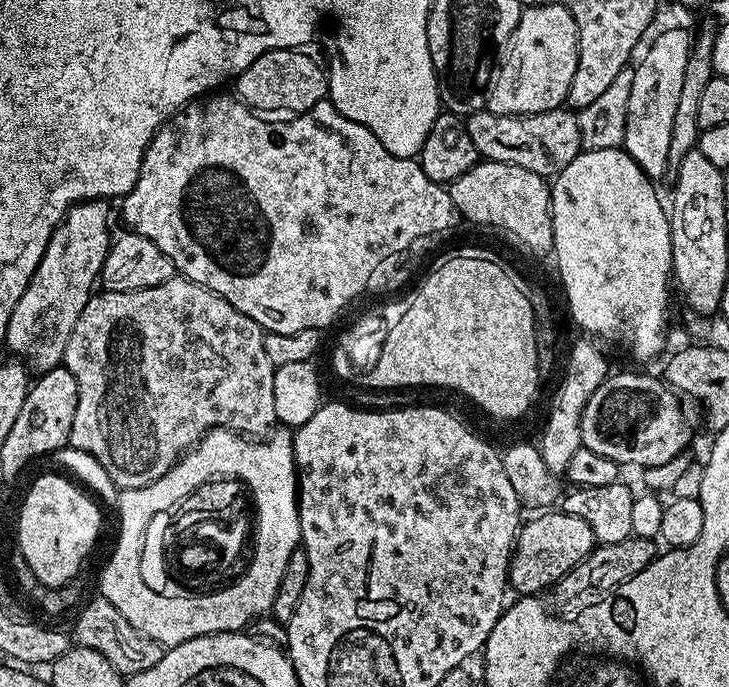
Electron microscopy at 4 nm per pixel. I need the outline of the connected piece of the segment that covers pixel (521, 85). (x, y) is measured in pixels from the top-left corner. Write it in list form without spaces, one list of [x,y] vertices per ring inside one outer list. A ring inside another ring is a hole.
[[[559,2],[525,7],[518,18],[518,26],[502,45],[498,67],[490,81],[487,111],[521,116],[535,112],[549,112],[567,101],[574,70],[578,70],[580,35],[574,14]]]

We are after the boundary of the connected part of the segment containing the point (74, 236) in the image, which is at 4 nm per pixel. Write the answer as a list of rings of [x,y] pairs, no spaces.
[[[81,200],[66,213],[64,221],[54,230],[42,254],[42,262],[38,262],[38,270],[34,270],[34,278],[30,278],[30,286],[26,286],[22,298],[18,298],[18,306],[14,306],[14,314],[10,314],[3,343],[12,352],[29,351],[27,363],[33,373],[48,372],[64,359],[64,347],[68,336],[72,332],[74,322],[78,322],[78,314],[82,314],[89,296],[93,295],[100,267],[103,266],[108,253],[108,208],[109,205],[103,200]]]

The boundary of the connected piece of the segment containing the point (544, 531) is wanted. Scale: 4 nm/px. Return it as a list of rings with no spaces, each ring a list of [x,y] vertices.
[[[544,510],[533,520],[525,519],[516,534],[512,561],[508,564],[508,583],[511,591],[520,596],[544,594],[563,578],[578,562],[582,562],[597,547],[594,530],[582,518],[559,510]]]

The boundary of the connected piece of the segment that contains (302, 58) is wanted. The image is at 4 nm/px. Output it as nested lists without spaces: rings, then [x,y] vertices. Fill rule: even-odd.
[[[279,48],[270,50],[258,57],[243,74],[237,76],[234,81],[235,95],[243,100],[249,108],[260,114],[299,114],[308,112],[318,101],[325,99],[330,92],[330,76],[327,71],[320,69],[320,64],[312,56],[307,56],[307,51],[300,48]]]

